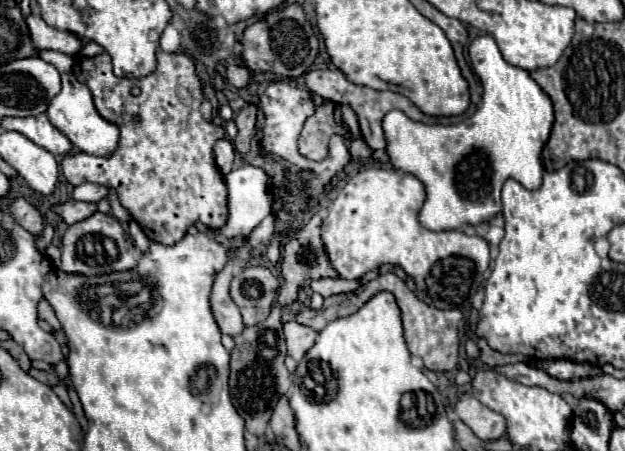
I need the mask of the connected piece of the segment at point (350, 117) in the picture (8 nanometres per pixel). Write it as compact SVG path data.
M342 104L342 106L340 106L340 110L342 110L342 118L344 118L344 124L348 126L350 134L352 134L354 138L360 138L362 134L360 134L360 126L358 126L356 112L354 112L350 106L346 106L346 104Z

